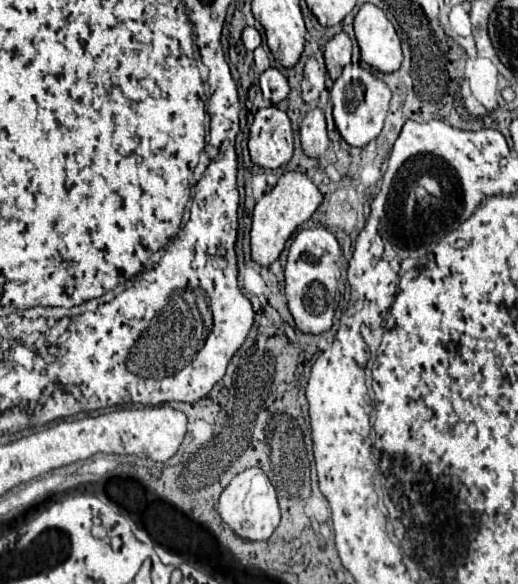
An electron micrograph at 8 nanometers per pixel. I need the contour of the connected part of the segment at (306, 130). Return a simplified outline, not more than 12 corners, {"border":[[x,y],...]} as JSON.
{"border":[[311,107],[301,121],[301,145],[321,157],[329,145],[325,113]]}

